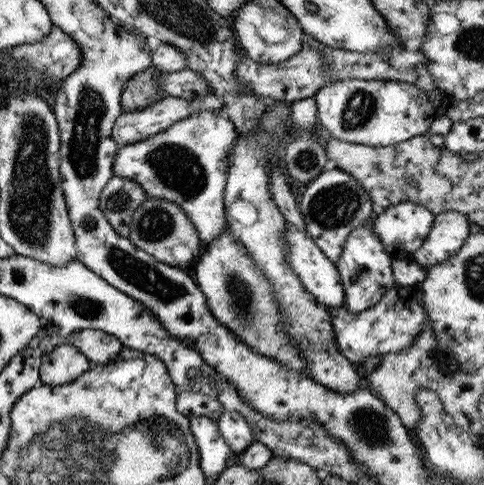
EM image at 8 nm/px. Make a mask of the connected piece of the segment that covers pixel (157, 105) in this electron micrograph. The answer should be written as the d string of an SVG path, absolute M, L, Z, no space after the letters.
M208 92L203 98L199 100L185 100L184 98L165 97L161 100L149 105L140 111L121 113L116 122L113 123L111 131L111 138L116 141L118 148L131 144L141 139L147 138L152 134L157 134L164 128L171 126L179 119L194 113L195 111L221 111L222 115L227 118L223 103L212 93Z

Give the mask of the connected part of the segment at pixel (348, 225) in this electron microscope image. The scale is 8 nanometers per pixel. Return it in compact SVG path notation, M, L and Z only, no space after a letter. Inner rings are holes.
M338 168L321 171L305 184L304 188L298 209L305 225L306 235L317 245L325 258L335 263L349 232L364 225L365 220L371 216L372 202L361 185Z

